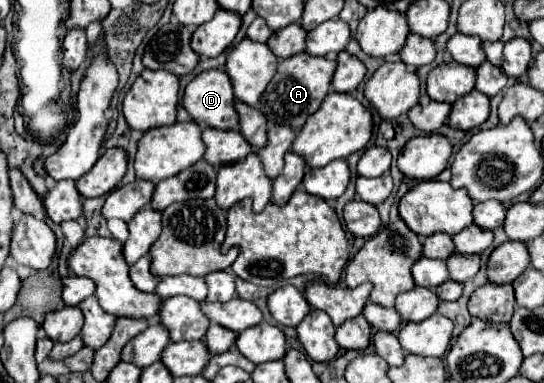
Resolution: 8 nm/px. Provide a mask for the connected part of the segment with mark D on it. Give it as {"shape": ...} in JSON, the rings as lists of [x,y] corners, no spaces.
{"shape":[[[211,69],[199,73],[185,87],[183,107],[195,123],[203,127],[229,131],[239,127],[239,117],[233,109],[233,99],[235,95],[227,73]]]}

